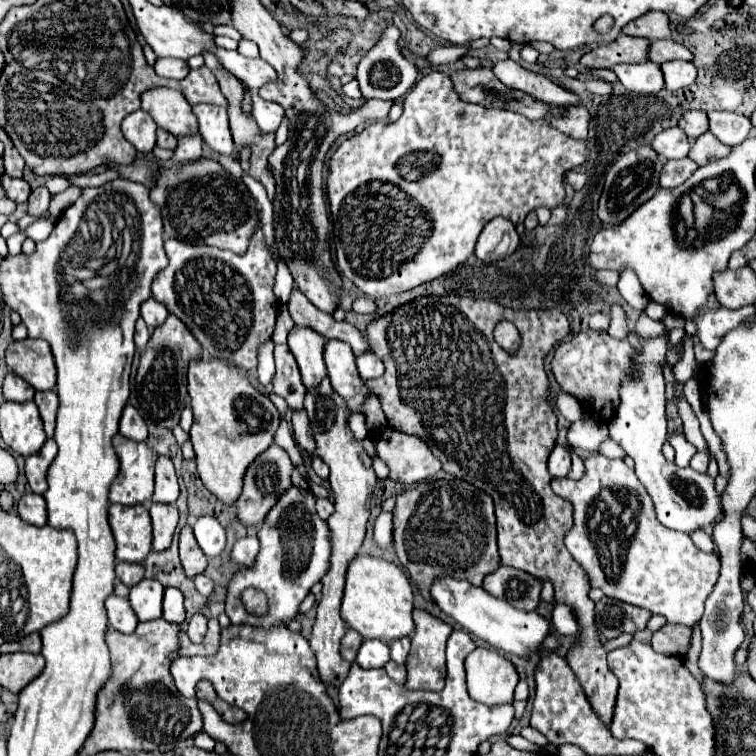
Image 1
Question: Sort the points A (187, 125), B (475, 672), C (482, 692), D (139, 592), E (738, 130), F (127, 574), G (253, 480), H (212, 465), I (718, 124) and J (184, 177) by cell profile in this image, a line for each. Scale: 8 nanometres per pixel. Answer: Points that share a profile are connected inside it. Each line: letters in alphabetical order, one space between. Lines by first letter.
A
B C
D
E I
F
G
H
J

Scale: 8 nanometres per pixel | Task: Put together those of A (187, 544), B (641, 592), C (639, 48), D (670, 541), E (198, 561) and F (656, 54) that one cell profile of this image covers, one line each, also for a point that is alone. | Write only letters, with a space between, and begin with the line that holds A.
A E
B D
C
F

